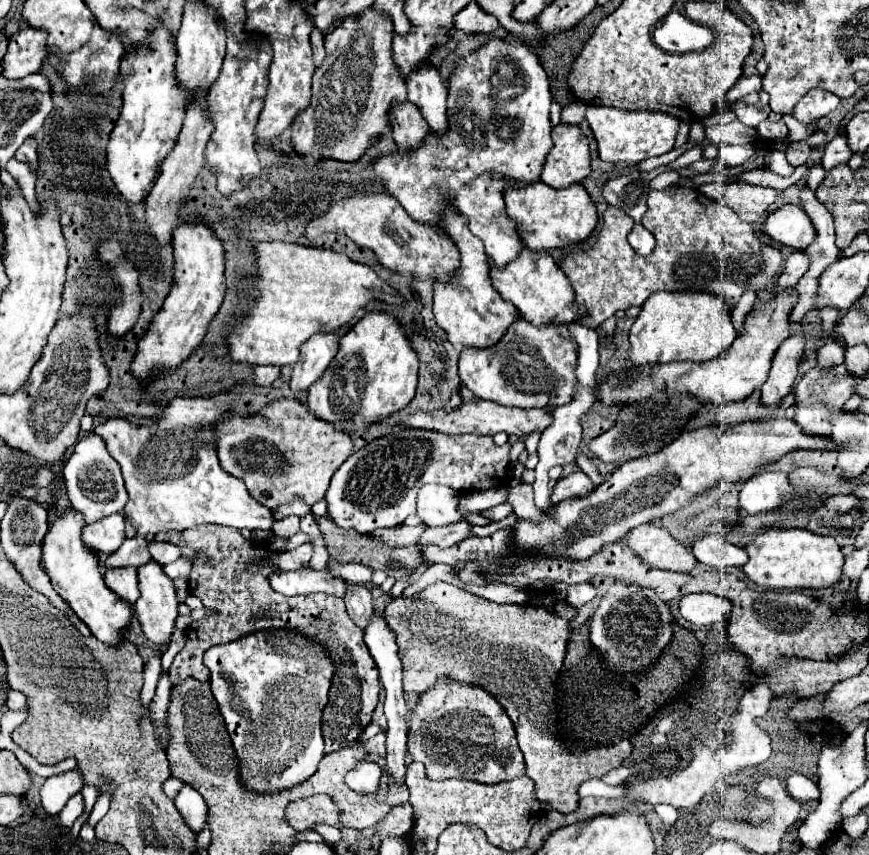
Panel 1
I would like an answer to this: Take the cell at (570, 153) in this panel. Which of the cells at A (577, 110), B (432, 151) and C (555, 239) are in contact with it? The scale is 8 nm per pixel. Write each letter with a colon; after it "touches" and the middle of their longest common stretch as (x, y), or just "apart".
A: touches (569, 123)
B: touches (547, 153)
C: touches (558, 187)

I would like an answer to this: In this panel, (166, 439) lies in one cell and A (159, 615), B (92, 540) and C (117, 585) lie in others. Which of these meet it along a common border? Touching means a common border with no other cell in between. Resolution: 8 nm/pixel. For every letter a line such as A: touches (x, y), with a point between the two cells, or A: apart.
A: touches (143, 564)
B: touches (119, 546)
C: touches (122, 566)

